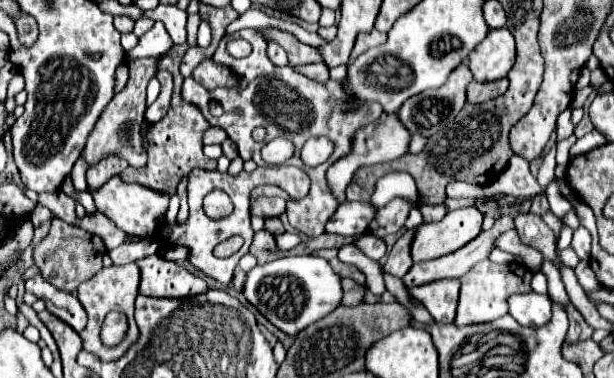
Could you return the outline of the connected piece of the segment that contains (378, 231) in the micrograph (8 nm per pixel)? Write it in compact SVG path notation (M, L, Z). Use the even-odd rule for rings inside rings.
M399 197L394 198L386 206L378 208L376 219L372 221L372 227L368 227L368 233L376 235L376 237L396 233L404 225L410 209L419 205L419 202L413 204Z

